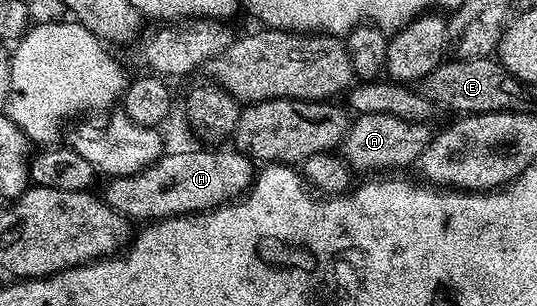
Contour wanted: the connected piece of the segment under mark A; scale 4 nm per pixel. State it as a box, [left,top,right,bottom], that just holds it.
[341,113,433,171]

